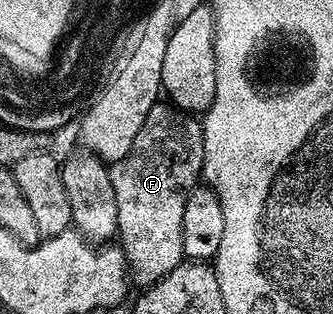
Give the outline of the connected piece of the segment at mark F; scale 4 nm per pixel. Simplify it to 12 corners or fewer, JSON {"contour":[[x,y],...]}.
{"contour":[[150,108],[111,165],[118,247],[137,289],[185,263],[182,210],[201,121]]}

